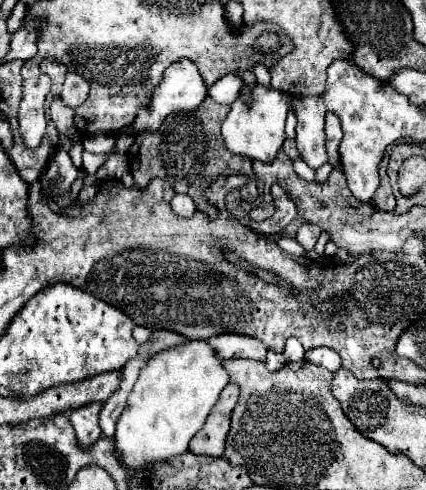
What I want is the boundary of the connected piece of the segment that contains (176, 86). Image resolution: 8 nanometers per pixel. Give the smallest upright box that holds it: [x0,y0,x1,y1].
[134,59,208,133]

